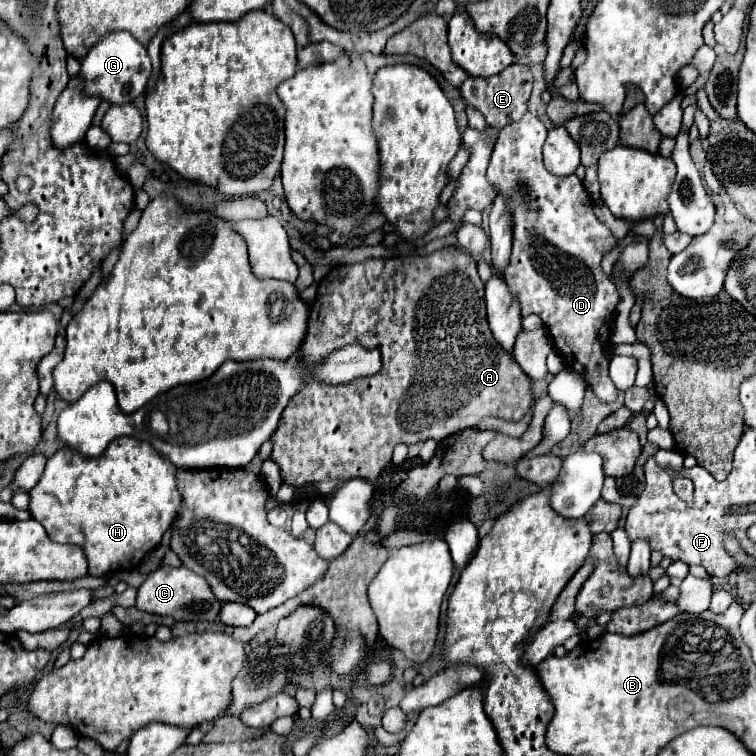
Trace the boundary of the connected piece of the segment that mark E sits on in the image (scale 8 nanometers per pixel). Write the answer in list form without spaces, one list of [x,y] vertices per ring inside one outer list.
[[[512,64],[504,72],[490,76],[490,78],[474,78],[474,80],[466,78],[466,82],[460,86],[460,90],[462,90],[464,100],[468,104],[472,104],[474,108],[478,108],[490,126],[500,130],[502,126],[516,122],[526,112],[526,102],[532,92],[532,72],[528,66]]]

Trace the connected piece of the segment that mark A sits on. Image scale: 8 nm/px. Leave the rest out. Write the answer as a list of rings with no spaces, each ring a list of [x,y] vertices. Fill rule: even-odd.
[[[456,246],[436,250],[428,256],[368,258],[358,264],[334,266],[318,284],[318,296],[310,306],[308,332],[300,344],[300,356],[310,364],[322,362],[328,354],[348,344],[360,344],[366,350],[380,348],[380,372],[338,386],[306,376],[304,388],[290,400],[278,430],[270,438],[274,444],[270,458],[280,466],[284,482],[314,486],[324,498],[330,496],[340,482],[352,478],[376,480],[384,466],[390,464],[392,450],[398,442],[410,446],[428,438],[444,440],[486,416],[520,420],[532,404],[528,376],[490,334],[484,284],[478,278],[476,260]]]

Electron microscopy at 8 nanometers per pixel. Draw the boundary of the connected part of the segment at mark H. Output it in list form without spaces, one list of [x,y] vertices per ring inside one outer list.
[[[132,436],[114,440],[100,458],[84,458],[70,448],[62,448],[48,458],[40,482],[30,490],[30,514],[46,528],[50,540],[78,544],[84,550],[88,574],[104,576],[114,570],[134,570],[140,560],[160,544],[164,532],[178,516],[182,496],[176,470],[178,468],[148,442]]]

